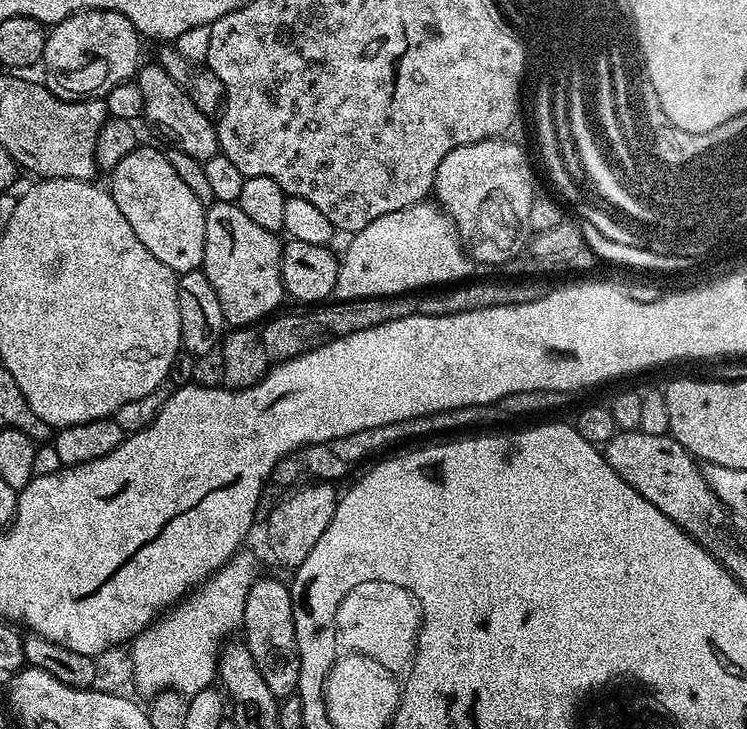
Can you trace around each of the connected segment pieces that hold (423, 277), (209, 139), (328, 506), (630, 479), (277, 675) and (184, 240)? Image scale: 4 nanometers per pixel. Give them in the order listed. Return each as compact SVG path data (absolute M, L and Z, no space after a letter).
M432 202L394 210L394 214L382 214L382 218L374 218L370 226L355 233L349 240L352 241L344 256L342 252L338 270L337 297L398 296L429 286L464 282L473 275L474 261L460 243L451 218Z
M145 63L134 77L136 85L142 90L143 119L149 120L166 139L172 140L168 142L171 142L175 148L190 154L190 158L203 162L217 156L220 152L220 143L216 137L213 117L202 114L202 110L194 106L186 90L182 90L182 86L178 86L178 82L174 82L174 78L166 74L160 63L147 64Z
M308 482L289 491L289 496L281 504L273 506L268 516L268 548L282 567L295 570L299 564L306 562L318 538L326 534L326 526L330 526L330 518L334 518L338 499L338 492L334 489L331 483Z
M639 430L635 432L617 431L614 438L602 448L606 462L646 502L658 506L666 518L670 518L683 532L695 536L703 548L715 549L719 542L720 527L724 524L726 509L724 504L706 486L701 465L684 449L671 434L646 434Z
M268 576L252 583L250 594L246 594L242 639L250 650L250 658L254 658L254 666L258 666L258 674L262 674L266 686L270 686L270 694L285 698L299 689L300 651L294 626L292 589L285 581L283 584Z
M138 146L118 166L110 173L110 191L114 202L118 202L118 210L122 210L126 222L130 222L130 227L134 229L134 234L138 234L138 242L162 262L162 266L170 266L174 273L195 272L204 263L204 214L205 205L194 198L194 193L186 187L186 182L178 178L178 170L170 166L167 155L156 148L144 148Z

